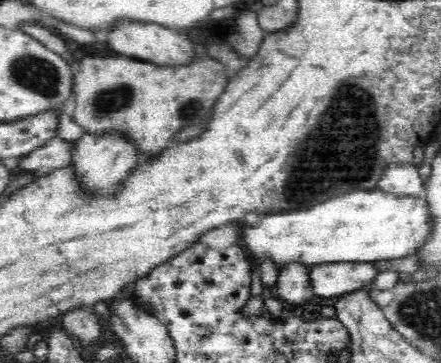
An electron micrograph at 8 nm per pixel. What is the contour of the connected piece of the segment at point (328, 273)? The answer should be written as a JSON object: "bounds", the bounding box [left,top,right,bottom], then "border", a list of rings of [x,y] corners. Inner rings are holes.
{"bounds":[310,264,378,297],"border":[[[314,264],[310,278],[316,297],[340,297],[366,288],[378,273],[371,264]]]}

